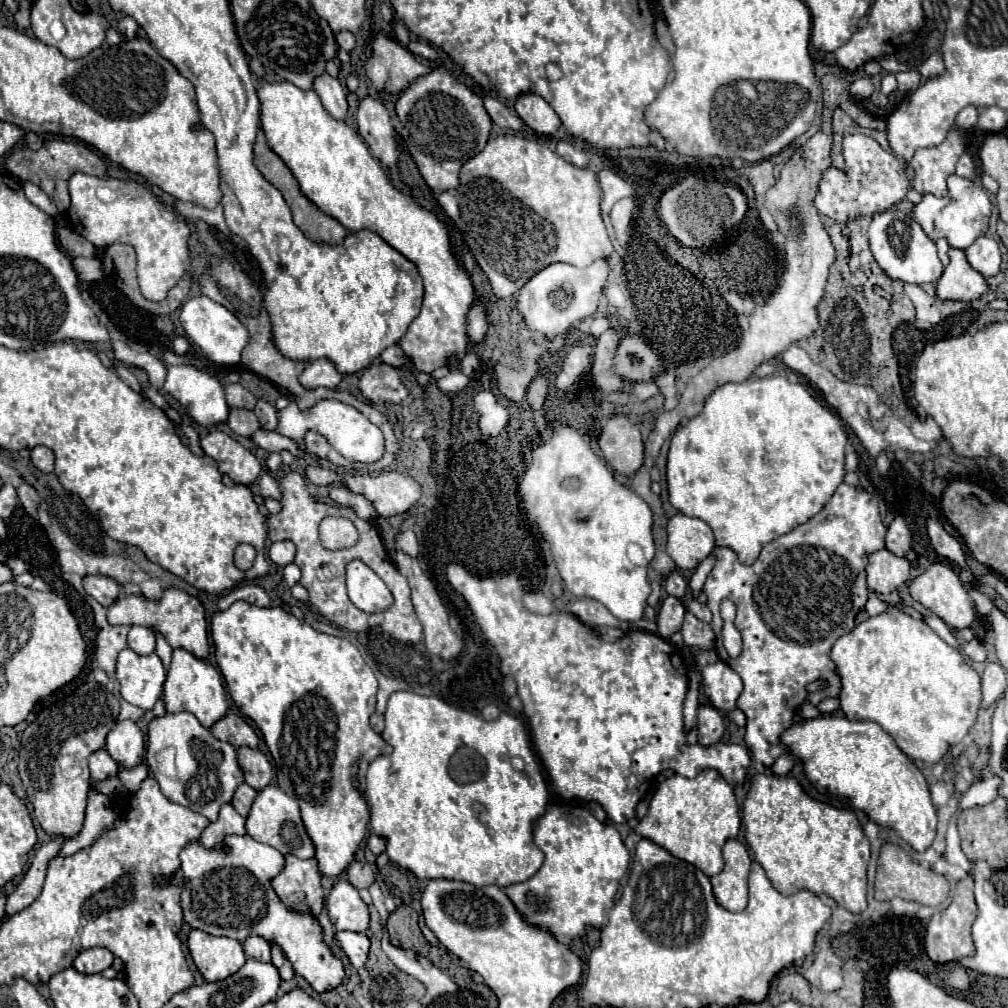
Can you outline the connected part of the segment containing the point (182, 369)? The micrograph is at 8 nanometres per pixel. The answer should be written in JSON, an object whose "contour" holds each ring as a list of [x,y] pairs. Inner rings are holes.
{"contour":[[[182,364],[182,366],[168,366],[168,378],[162,388],[166,394],[170,394],[180,406],[186,408],[188,416],[194,418],[200,426],[214,426],[228,420],[228,404],[224,398],[222,382],[212,378],[208,372],[198,370],[194,366]]]}

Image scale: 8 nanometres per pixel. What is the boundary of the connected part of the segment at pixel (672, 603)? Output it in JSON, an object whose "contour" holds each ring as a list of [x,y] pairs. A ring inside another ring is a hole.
{"contour":[[[666,596],[662,600],[662,606],[660,606],[658,618],[656,618],[658,634],[668,640],[674,632],[680,630],[682,620],[684,620],[684,614],[686,614],[686,610],[682,606],[682,600],[676,598],[676,596]]]}

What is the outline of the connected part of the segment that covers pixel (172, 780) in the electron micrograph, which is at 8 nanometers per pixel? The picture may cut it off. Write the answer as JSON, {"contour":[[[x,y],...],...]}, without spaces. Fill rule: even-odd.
{"contour":[[[190,712],[180,714],[166,714],[162,718],[154,718],[148,726],[148,752],[146,764],[152,776],[158,780],[162,792],[172,800],[178,802],[194,812],[204,814],[210,822],[218,818],[220,806],[230,804],[238,784],[244,782],[242,768],[236,758],[236,748],[232,744],[220,742],[206,730],[198,718]],[[166,754],[172,754],[174,770],[166,772],[162,768],[162,760]],[[202,762],[202,770],[200,770]]]}

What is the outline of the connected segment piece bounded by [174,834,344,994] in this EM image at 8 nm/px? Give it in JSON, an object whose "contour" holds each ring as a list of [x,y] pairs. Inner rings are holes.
{"contour":[[[226,836],[222,840],[220,848],[204,848],[198,840],[190,842],[182,848],[180,852],[180,862],[182,868],[174,876],[174,880],[184,880],[184,892],[182,892],[182,910],[184,910],[184,922],[190,924],[192,928],[204,930],[212,936],[228,936],[244,944],[246,936],[262,936],[264,940],[270,940],[270,944],[278,944],[282,948],[284,956],[290,960],[294,972],[302,976],[318,994],[328,992],[338,988],[344,982],[344,964],[334,952],[328,948],[324,942],[322,926],[310,912],[294,912],[278,900],[274,888],[272,888],[272,878],[278,876],[284,868],[284,856],[262,842],[256,842],[252,836]]]}

